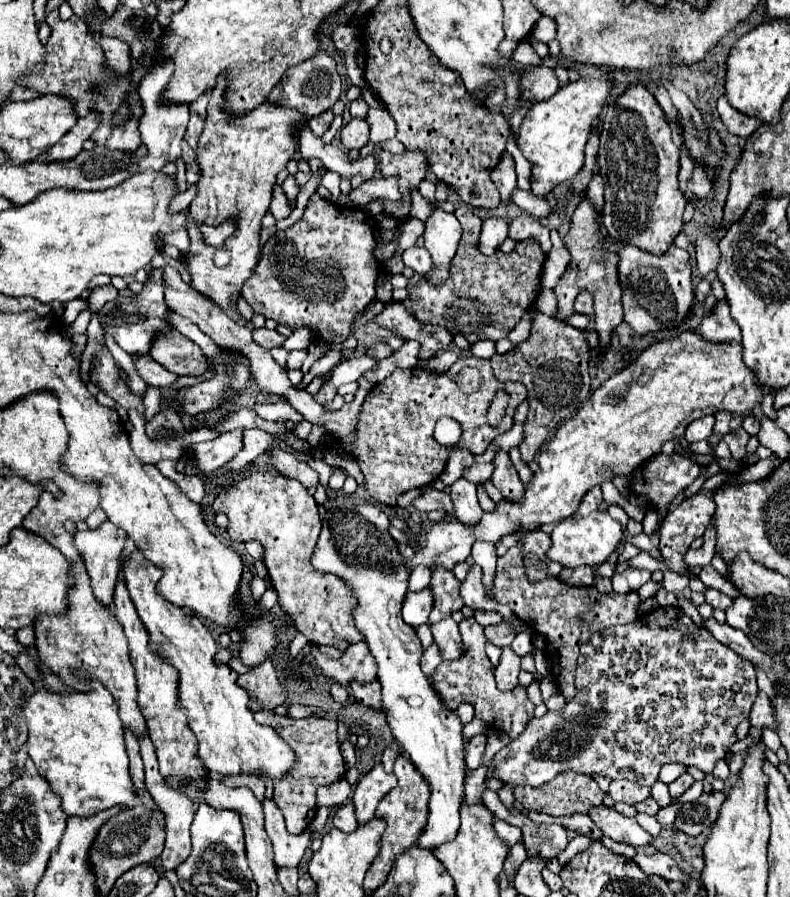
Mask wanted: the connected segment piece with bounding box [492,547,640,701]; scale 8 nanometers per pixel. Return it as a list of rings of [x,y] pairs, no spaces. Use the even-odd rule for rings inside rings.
[[[518,547],[508,549],[506,555],[498,557],[492,597],[498,603],[508,605],[512,613],[522,623],[526,623],[532,631],[546,637],[548,641],[546,655],[552,663],[552,675],[560,693],[566,697],[566,701],[574,697],[574,671],[576,671],[576,659],[578,659],[578,649],[582,641],[586,641],[592,633],[602,631],[606,627],[636,621],[638,607],[640,607],[640,599],[636,593],[602,595],[596,591],[596,587],[572,587],[562,583],[556,577],[546,577],[542,581],[530,583],[524,561],[522,561],[522,549]]]

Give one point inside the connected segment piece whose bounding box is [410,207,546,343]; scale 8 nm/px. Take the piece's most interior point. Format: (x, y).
(485, 296)

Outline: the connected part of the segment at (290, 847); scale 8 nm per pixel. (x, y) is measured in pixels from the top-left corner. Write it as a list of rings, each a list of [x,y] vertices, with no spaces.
[[[272,799],[262,801],[264,809],[264,829],[274,847],[274,863],[276,865],[298,865],[306,847],[310,845],[310,831],[302,831],[302,835],[290,835],[284,827],[284,817],[278,805]]]

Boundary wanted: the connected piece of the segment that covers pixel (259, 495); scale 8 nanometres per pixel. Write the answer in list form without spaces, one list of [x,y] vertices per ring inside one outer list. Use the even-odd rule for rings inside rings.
[[[258,471],[240,479],[234,487],[220,491],[214,501],[214,511],[228,517],[228,535],[234,541],[258,539],[262,543],[268,575],[280,605],[310,643],[332,645],[345,651],[353,643],[362,641],[362,633],[352,621],[356,599],[350,589],[346,589],[340,577],[320,573],[310,563],[322,521],[314,497],[306,493],[302,483],[274,471]]]

